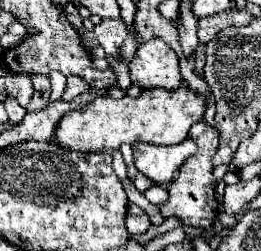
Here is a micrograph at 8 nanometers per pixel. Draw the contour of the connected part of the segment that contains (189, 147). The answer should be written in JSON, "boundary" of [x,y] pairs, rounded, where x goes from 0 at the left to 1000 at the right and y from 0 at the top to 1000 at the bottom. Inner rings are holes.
{"boundary":[[[724,550],[678,582],[579,582],[533,566],[510,582],[517,669],[586,733],[632,733],[655,725],[670,677],[716,637],[716,622],[739,622],[747,598],[747,566]]]}

